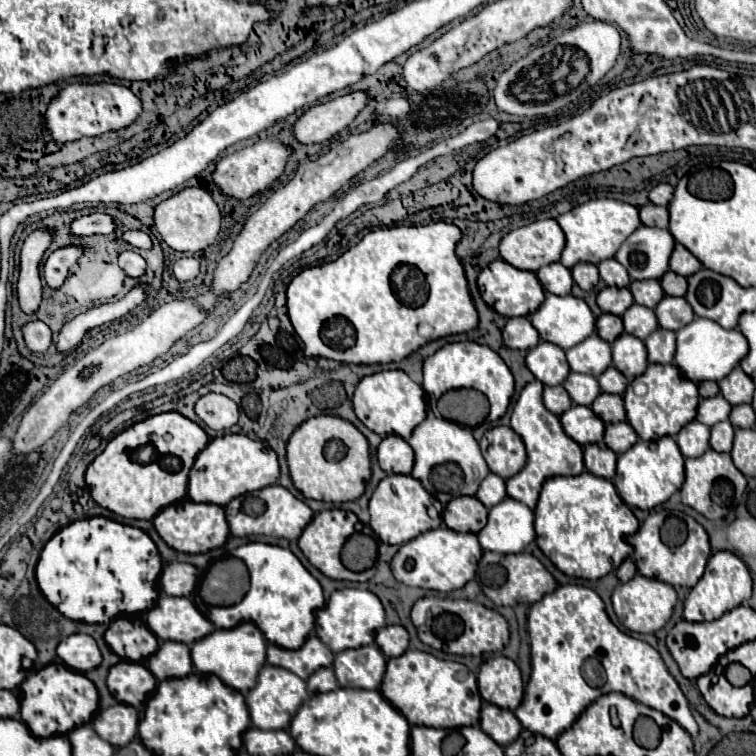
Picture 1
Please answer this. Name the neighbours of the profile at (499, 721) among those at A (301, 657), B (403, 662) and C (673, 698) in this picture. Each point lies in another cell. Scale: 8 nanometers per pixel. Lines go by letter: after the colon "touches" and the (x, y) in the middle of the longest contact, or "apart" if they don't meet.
A: apart
B: touches (479, 713)
C: touches (518, 719)

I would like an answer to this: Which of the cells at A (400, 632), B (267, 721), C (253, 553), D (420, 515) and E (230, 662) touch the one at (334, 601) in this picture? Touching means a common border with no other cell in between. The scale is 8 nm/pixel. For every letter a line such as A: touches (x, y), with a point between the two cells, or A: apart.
A: touches (377, 632)
B: apart
C: touches (316, 615)
D: apart
E: apart

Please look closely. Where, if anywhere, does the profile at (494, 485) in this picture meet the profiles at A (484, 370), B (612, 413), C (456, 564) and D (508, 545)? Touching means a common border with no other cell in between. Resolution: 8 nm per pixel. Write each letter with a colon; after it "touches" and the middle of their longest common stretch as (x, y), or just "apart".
A: apart
B: apart
C: apart
D: touches (497, 503)

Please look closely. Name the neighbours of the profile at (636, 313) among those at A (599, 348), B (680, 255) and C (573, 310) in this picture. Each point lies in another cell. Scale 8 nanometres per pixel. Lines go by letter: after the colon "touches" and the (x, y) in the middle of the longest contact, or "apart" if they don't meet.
A: apart
B: apart
C: apart

